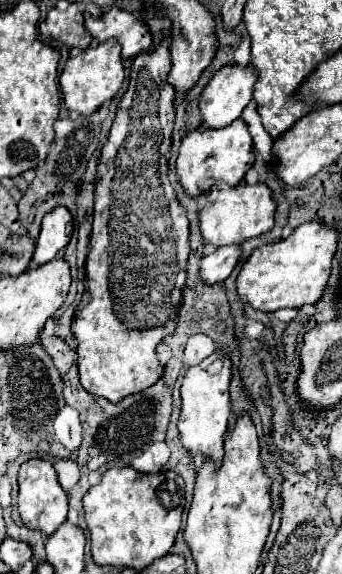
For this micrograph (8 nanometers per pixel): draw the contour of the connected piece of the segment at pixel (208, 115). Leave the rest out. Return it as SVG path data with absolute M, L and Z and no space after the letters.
M227 64L219 72L215 72L199 100L199 110L203 114L203 120L209 124L209 128L223 128L229 126L233 120L237 120L253 98L255 82L257 82L257 70L253 66L241 68L237 64Z

